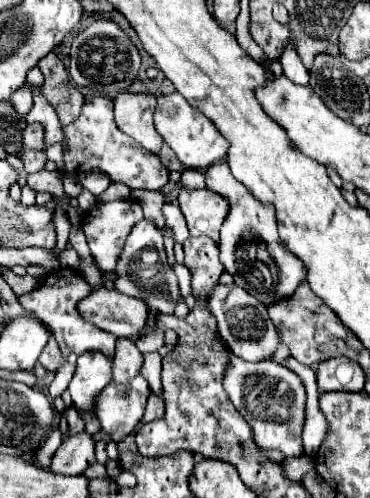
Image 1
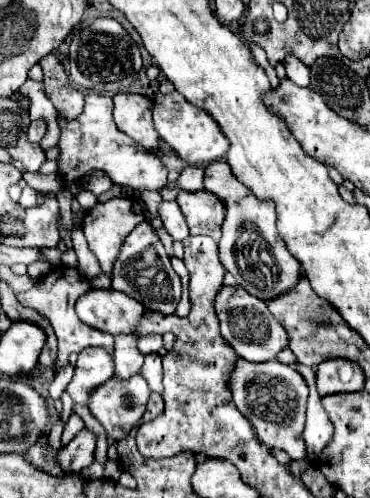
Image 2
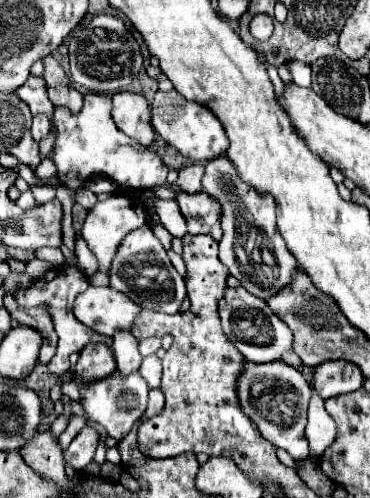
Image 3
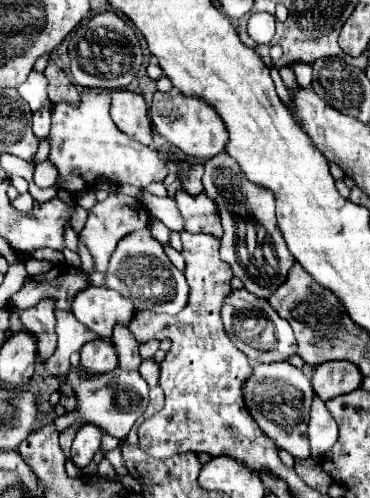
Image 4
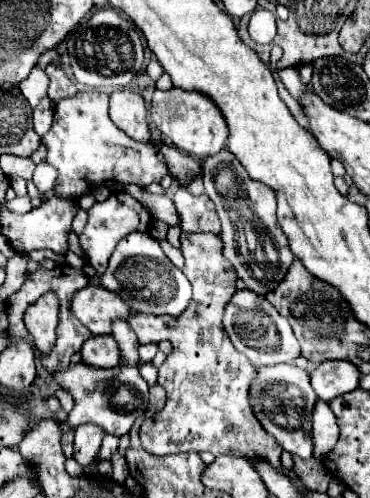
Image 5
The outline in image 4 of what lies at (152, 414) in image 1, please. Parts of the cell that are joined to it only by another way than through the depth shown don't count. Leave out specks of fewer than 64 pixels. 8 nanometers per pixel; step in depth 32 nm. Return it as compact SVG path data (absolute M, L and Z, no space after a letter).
M160 386L156 388L150 388L150 404L148 404L148 410L146 414L154 414L154 410L160 410L156 406L164 406L164 392Z

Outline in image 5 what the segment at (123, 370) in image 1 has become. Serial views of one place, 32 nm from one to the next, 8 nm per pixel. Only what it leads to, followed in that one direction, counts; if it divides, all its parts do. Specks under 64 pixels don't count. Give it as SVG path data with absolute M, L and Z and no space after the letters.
M116 320L116 324L112 324L112 336L116 338L118 346L120 346L120 354L124 364L128 366L136 366L138 362L138 340L136 334L132 332L128 320Z

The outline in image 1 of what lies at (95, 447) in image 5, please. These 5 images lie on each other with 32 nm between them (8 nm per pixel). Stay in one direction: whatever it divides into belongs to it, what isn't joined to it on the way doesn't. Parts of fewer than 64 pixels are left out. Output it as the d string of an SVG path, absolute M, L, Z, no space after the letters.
M80 432L62 442L52 458L50 470L64 476L76 476L82 474L94 460L94 438L88 432Z

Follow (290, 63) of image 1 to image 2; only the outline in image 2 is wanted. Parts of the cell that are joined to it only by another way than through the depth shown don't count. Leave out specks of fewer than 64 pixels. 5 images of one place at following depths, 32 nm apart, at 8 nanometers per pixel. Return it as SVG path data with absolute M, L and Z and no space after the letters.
M288 56L284 60L284 66L286 66L286 72L288 72L288 78L298 84L298 86L308 86L310 84L310 68L304 66L296 56Z

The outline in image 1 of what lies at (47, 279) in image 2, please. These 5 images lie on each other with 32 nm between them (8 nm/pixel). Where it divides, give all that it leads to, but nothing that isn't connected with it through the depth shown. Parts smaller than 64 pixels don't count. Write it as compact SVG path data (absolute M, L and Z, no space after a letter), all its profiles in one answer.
M60 268L58 272L50 274L44 278L42 286L36 286L34 290L18 296L20 304L26 308L26 310L32 310L36 312L36 316L46 322L46 326L52 330L52 334L56 336L58 340L58 346L60 346L60 352L62 352L62 358L66 360L68 354L82 354L86 350L100 350L104 352L106 356L114 356L114 344L116 344L116 336L108 334L108 332L100 332L100 328L92 326L92 324L86 324L78 310L76 310L76 302L82 300L84 296L88 296L88 292L92 292L92 286L76 272L76 270L70 270L70 268Z

